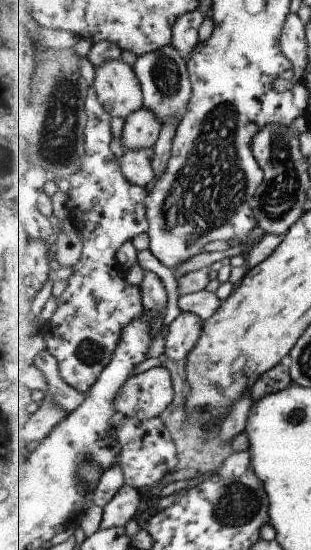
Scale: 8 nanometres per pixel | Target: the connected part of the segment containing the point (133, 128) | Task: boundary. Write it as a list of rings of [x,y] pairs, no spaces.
[[[145,107],[126,121],[121,139],[126,150],[152,148],[161,137],[161,129],[163,129],[162,120]]]

